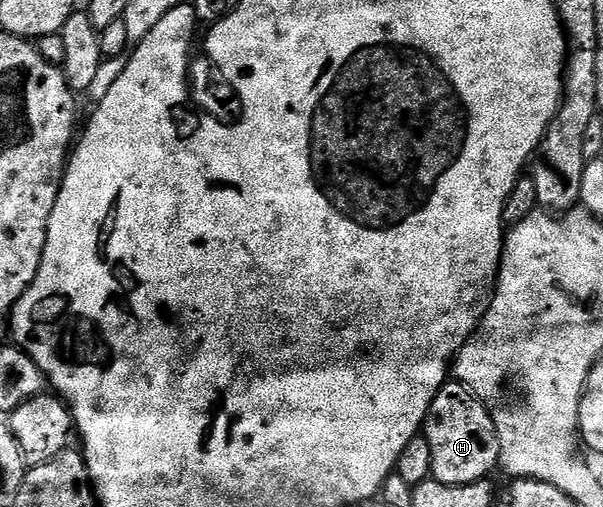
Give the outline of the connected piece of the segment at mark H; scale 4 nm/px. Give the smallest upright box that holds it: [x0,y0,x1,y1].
[422,381,500,485]

